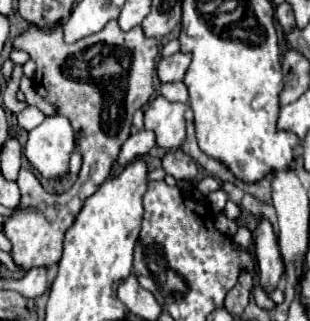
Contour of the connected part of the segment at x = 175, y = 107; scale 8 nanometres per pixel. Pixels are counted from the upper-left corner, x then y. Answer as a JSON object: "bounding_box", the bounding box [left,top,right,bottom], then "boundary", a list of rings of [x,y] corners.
{"bounding_box":[144,95,188,149],"boundary":[[[158,95],[150,101],[148,109],[144,111],[146,129],[156,133],[156,143],[164,149],[176,149],[182,145],[186,137],[184,129],[184,111],[188,109],[186,103],[172,103],[166,97]]]}

